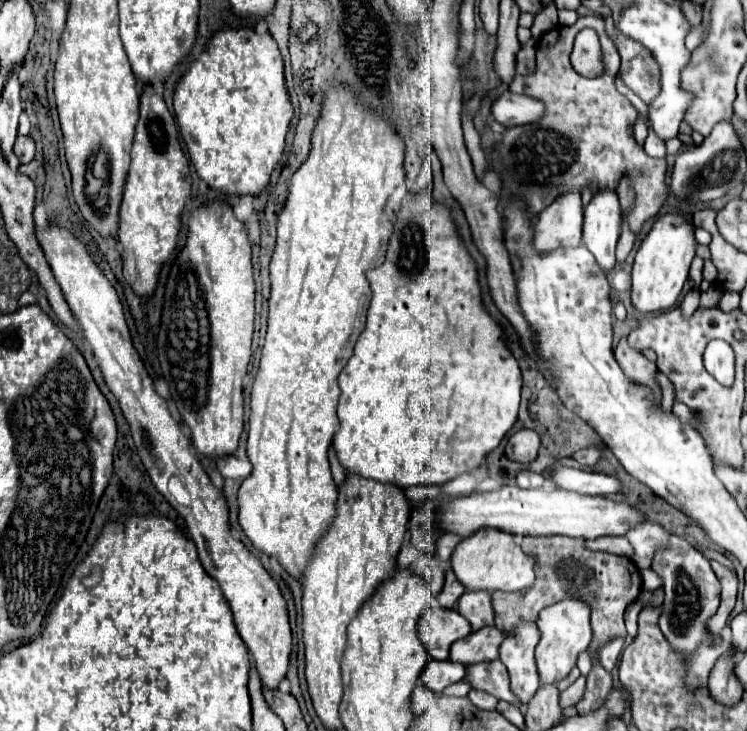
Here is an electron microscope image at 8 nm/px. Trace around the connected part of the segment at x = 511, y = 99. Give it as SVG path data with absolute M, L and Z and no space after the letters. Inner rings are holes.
M506 91L494 105L492 105L492 117L496 117L498 123L504 127L524 125L532 123L534 119L542 117L542 103L528 95L516 95L512 91Z

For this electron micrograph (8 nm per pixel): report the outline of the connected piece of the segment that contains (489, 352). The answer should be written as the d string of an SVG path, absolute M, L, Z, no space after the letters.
M430 193L420 195L408 195L404 199L404 205L398 213L398 221L394 223L394 233L390 237L390 247L386 253L386 261L382 267L368 273L370 285L374 287L374 295L370 301L366 327L362 335L356 341L354 355L350 357L348 365L342 369L338 377L340 385L340 399L338 399L337 416L340 419L340 429L334 435L332 447L336 451L336 457L342 465L342 469L348 475L358 475L362 479L374 479L380 483L394 483L396 487L414 487L414 485L444 485L464 473L472 473L480 467L480 463L486 459L488 453L492 453L504 435L514 427L518 419L518 405L520 405L520 387L522 387L522 375L516 359L508 351L500 325L486 313L480 297L480 285L476 277L476 265L470 259L464 243L460 241L454 223L450 219L450 213L444 205L436 203Z

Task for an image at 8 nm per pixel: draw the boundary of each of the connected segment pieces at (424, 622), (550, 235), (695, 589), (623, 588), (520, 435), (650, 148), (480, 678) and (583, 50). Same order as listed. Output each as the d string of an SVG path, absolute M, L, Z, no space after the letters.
M428 607L418 625L420 641L434 659L448 659L454 641L472 633L470 623L456 611L444 607Z
M562 195L546 207L534 223L532 247L548 253L560 247L582 245L582 203L580 195Z
M670 535L668 545L656 551L652 571L662 579L666 593L664 611L660 615L660 629L676 651L692 655L688 683L706 685L710 667L714 667L718 655L726 651L726 643L722 643L722 639L712 639L706 631L706 619L714 615L720 603L720 583L710 567L710 561L694 547L690 547L686 539Z
M524 537L522 545L526 545L526 551L538 557L538 579L532 587L518 591L518 593L506 593L506 591L494 591L492 603L496 613L496 627L504 633L510 633L518 623L534 623L538 619L538 613L564 599L578 599L586 601L592 609L592 643L590 649L598 649L606 645L612 639L626 639L624 629L624 611L630 603L634 603L642 591L642 577L638 567L628 557L618 557L612 553L602 551L590 551L584 545L584 539L572 539L572 537Z
M520 429L510 437L506 445L506 457L516 463L528 465L538 457L538 449L540 449L540 435L534 429Z
M652 131L648 133L648 139L646 139L646 143L644 143L644 151L646 151L650 157L664 157L664 155L666 155L664 141L660 141Z
M484 661L484 663L472 663L466 667L466 681L472 689L486 691L498 699L504 699L508 703L514 703L520 707L518 699L514 699L514 693L510 691L508 683L508 671L500 661Z
M583 29L575 38L572 50L572 65L584 77L602 75L602 57L597 33L592 29Z

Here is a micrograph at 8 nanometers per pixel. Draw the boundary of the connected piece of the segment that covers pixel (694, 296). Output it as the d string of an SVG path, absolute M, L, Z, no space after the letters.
M690 291L690 293L684 297L684 301L682 301L682 305L680 305L680 311L682 311L684 319L690 319L692 313L698 309L698 297L700 297L700 291Z

